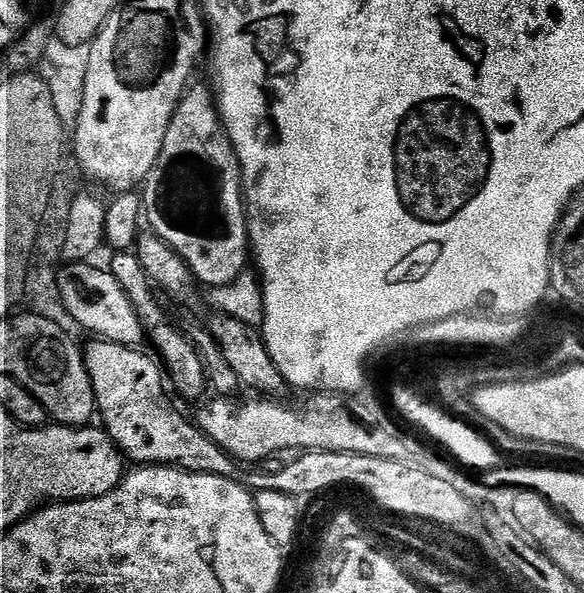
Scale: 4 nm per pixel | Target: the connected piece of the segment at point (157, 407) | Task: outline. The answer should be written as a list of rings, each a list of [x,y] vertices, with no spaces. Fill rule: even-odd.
[[[105,340],[91,342],[94,343],[90,347],[85,347],[84,357],[86,371],[94,385],[100,422],[102,418],[101,425],[106,433],[129,461],[131,458],[134,464],[173,464],[197,474],[239,477],[239,463],[229,454],[222,458],[226,451],[203,434],[191,419],[189,422],[180,411],[174,410],[173,404],[166,399],[166,390],[162,387],[164,370],[153,357],[150,359],[133,346]]]

